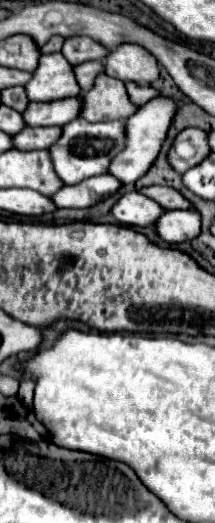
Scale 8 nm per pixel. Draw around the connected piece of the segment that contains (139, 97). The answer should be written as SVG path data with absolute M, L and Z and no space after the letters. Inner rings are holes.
M126 82L126 90L128 90L128 96L134 100L136 106L144 106L152 98L160 96L160 92L156 88L142 86L142 84L136 84L136 82Z

